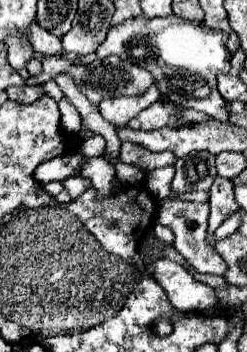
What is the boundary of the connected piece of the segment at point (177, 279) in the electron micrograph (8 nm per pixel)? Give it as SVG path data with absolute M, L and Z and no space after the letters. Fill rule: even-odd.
M167 258L156 261L156 281L166 289L170 303L182 311L210 311L220 307L220 299L212 287L194 279L182 265Z

